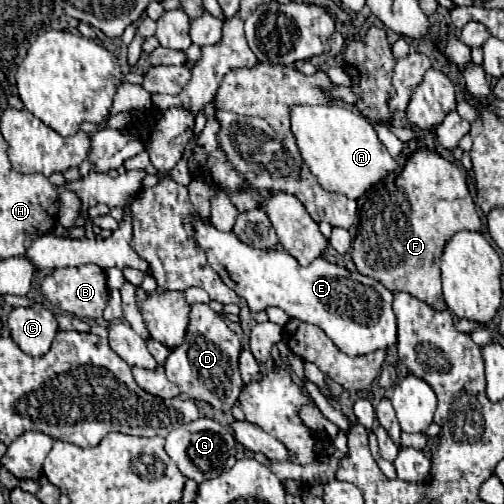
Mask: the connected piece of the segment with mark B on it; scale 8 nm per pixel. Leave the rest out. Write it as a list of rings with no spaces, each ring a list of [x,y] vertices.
[[[84,264],[74,268],[56,268],[50,276],[42,280],[42,294],[54,306],[70,312],[78,318],[102,318],[102,312],[108,304],[108,288],[106,288],[106,274],[96,264]]]

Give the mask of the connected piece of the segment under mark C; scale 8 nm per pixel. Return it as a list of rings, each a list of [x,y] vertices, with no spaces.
[[[34,302],[28,308],[14,308],[8,316],[8,326],[12,340],[30,356],[46,354],[58,332],[56,316],[42,302]]]

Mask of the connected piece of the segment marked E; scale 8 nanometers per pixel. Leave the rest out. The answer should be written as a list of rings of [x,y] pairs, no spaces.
[[[198,212],[192,214],[192,228],[194,228],[194,242],[200,250],[204,250],[208,264],[218,272],[218,276],[232,288],[236,294],[248,302],[248,308],[252,314],[258,314],[260,310],[266,310],[268,306],[282,308],[288,318],[296,318],[302,322],[310,322],[320,326],[328,338],[346,354],[368,354],[374,350],[384,350],[396,342],[396,314],[392,310],[392,292],[386,290],[378,280],[364,276],[360,272],[348,272],[346,268],[338,264],[330,264],[322,256],[316,258],[310,266],[300,266],[294,256],[290,256],[284,250],[260,250],[246,242],[242,242],[234,232],[220,232],[216,230],[206,216],[198,216]]]

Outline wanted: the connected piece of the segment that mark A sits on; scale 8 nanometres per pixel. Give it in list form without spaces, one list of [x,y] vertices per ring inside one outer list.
[[[338,104],[294,106],[290,110],[290,130],[296,138],[302,160],[326,192],[360,198],[372,184],[396,168],[396,160],[378,140],[372,122],[360,112]]]

